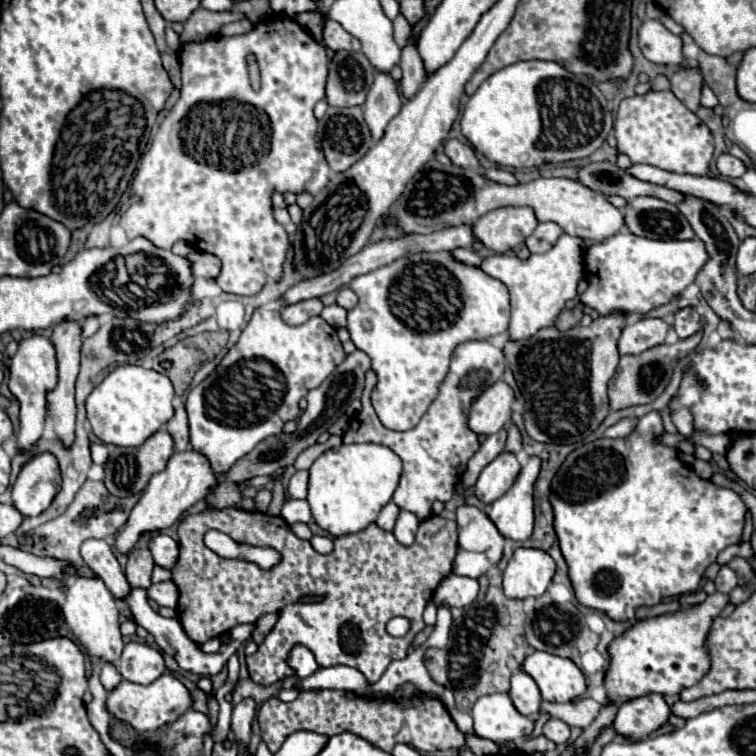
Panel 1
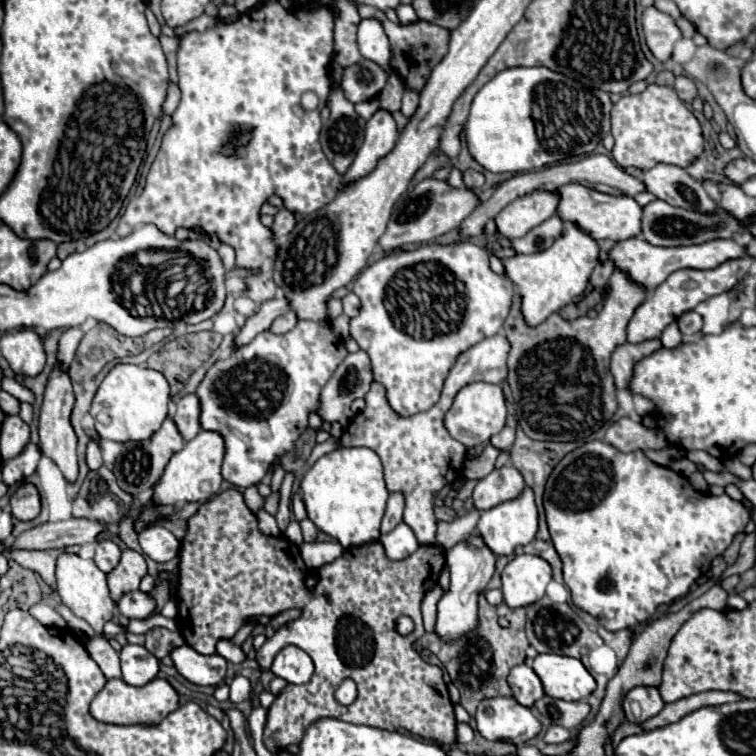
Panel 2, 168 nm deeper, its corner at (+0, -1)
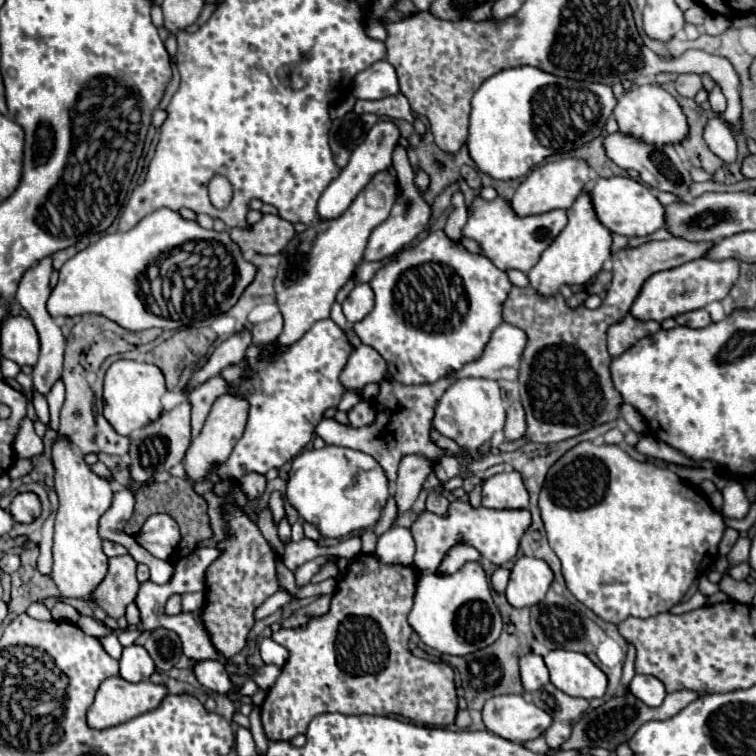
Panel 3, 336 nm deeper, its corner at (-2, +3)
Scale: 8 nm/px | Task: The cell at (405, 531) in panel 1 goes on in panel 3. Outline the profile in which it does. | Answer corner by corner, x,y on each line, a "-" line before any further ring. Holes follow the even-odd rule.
390,527
376,543
374,557
386,565
410,565
414,557
414,539
412,533
404,527

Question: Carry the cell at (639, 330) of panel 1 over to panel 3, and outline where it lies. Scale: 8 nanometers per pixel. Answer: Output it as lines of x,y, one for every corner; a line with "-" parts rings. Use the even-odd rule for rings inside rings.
708,257
688,261
674,269
658,271
644,281
638,297
632,303
630,313
636,315
636,319
654,319
662,323
668,317
676,317
676,315
682,315
694,309
702,309
712,301
722,301
730,293
730,287
738,279
738,271
740,267
736,259
716,261

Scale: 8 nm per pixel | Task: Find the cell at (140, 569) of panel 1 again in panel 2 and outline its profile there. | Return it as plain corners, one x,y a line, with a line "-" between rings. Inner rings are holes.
132,549
122,551
122,559
118,567
108,575
108,587
110,587
112,599
118,601
120,595
128,591
136,591
142,577
146,575
148,575
148,565
146,565
144,555

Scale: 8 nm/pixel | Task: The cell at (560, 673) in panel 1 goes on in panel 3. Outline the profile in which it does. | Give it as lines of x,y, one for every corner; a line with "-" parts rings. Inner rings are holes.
556,649
544,657
550,681
564,693
582,699
602,697
608,677
584,653

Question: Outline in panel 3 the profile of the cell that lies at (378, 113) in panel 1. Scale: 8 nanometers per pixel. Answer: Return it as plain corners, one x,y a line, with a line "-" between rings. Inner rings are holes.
378,121
370,129
364,143
360,147
356,147
356,151
352,153
348,165
342,169
342,173
320,195
318,207
316,207
320,221
330,221
330,219
340,217
350,207
350,203
356,199
356,195
370,183
370,179
376,173
380,173
380,171
384,171
384,169
388,169
392,165
392,151
394,151
394,147
398,143
398,137
400,137
400,131
392,121

